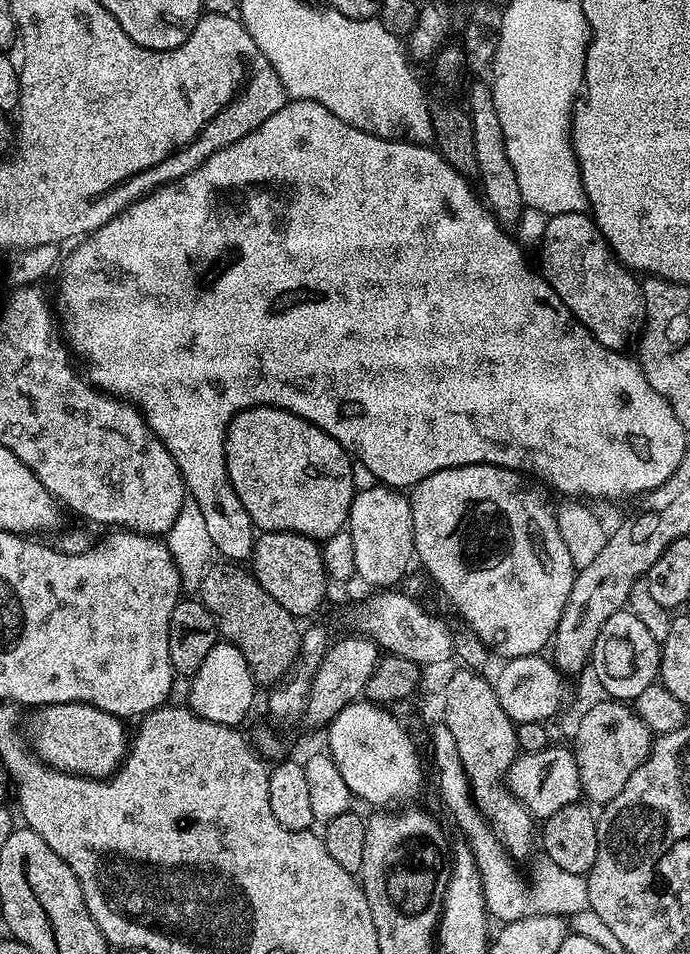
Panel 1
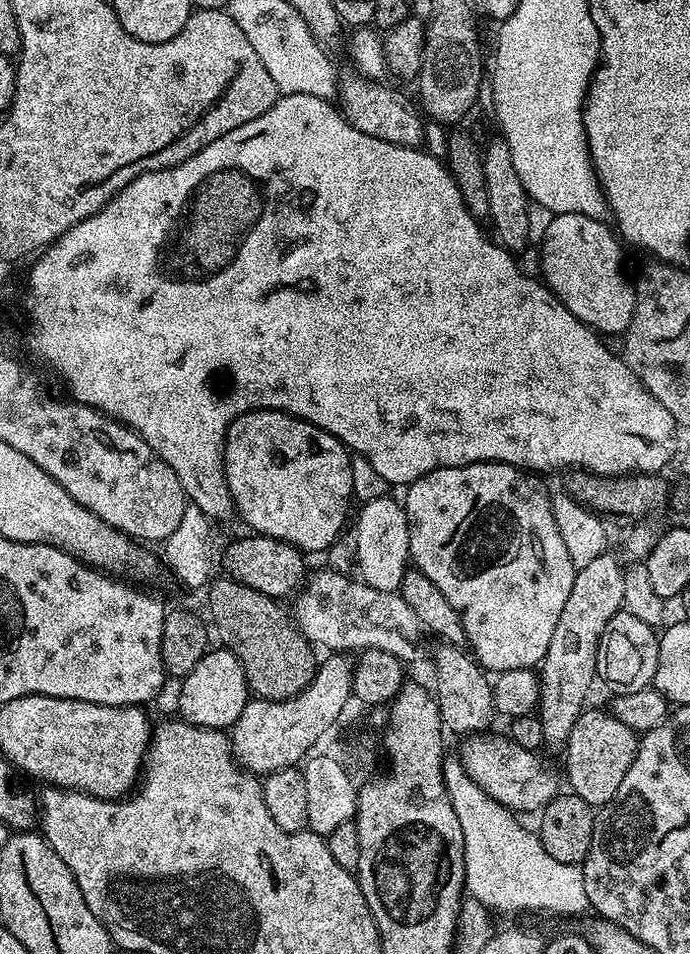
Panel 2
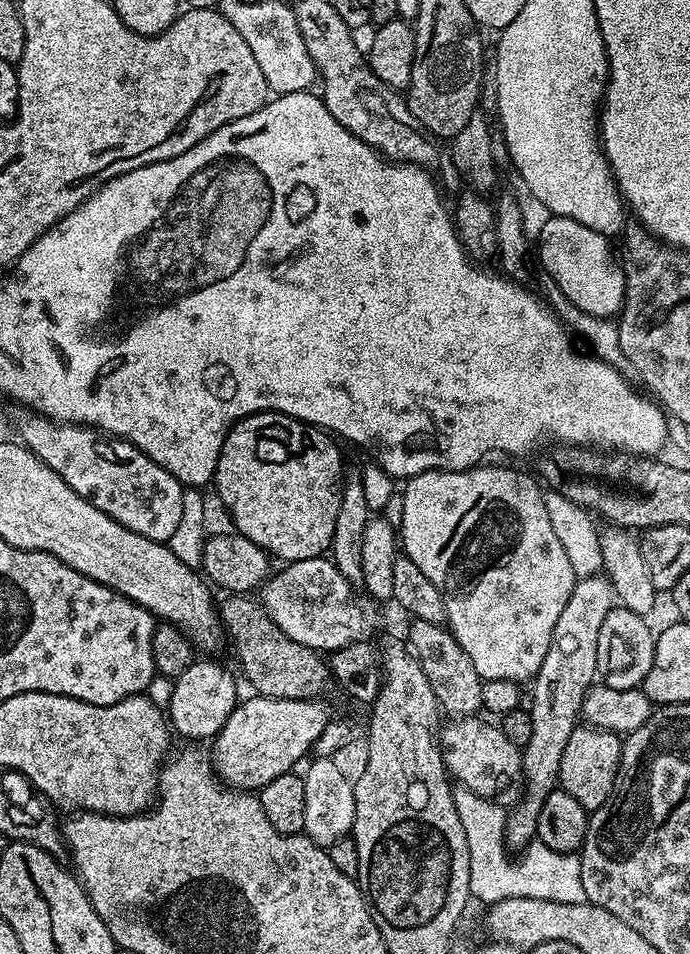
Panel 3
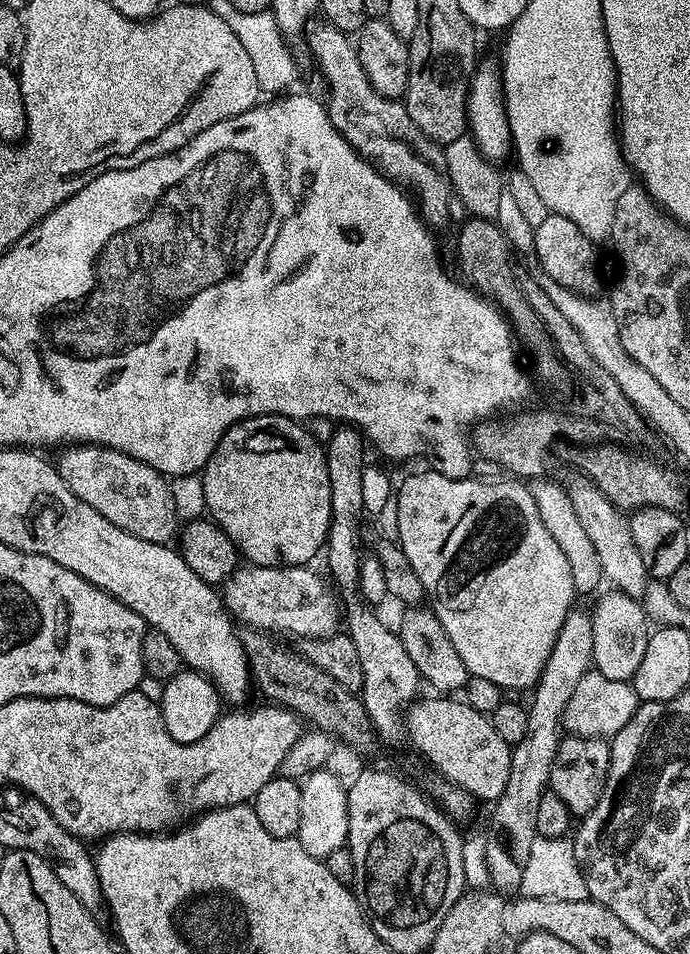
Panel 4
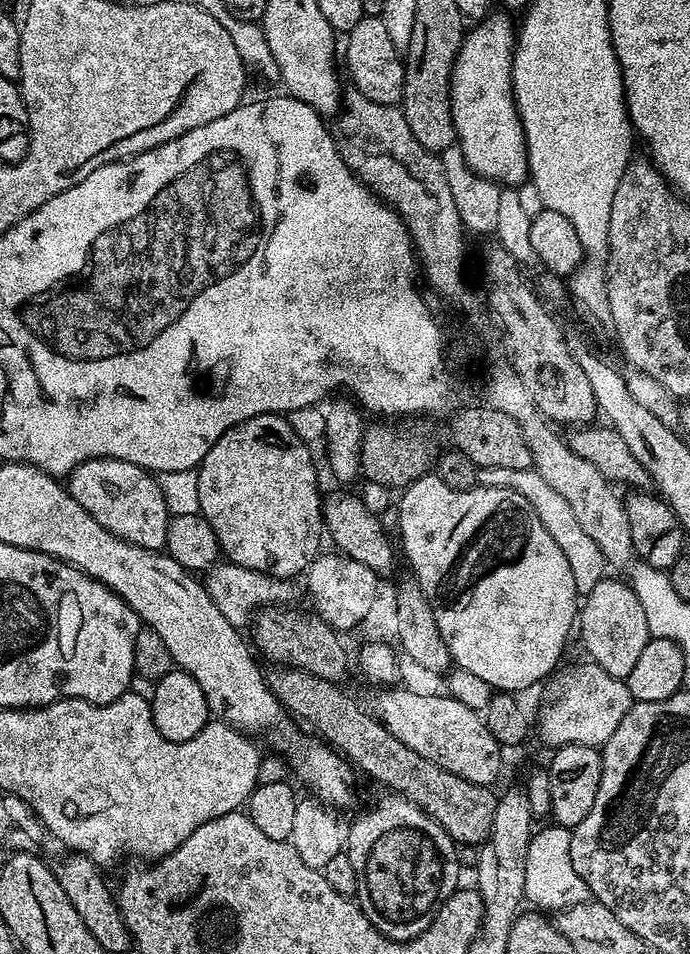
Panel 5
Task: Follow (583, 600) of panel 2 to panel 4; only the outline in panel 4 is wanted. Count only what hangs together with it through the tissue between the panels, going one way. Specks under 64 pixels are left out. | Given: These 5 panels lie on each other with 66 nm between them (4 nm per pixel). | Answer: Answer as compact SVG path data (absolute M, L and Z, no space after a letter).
M587 611L569 612L566 622L562 622L562 630L558 630L554 650L550 650L550 658L534 685L536 697L532 704L527 705L526 738L512 748L510 782L506 782L506 790L502 790L500 797L494 801L493 808L496 809L492 812L492 837L487 837L484 853L491 887L501 893L512 894L515 893L512 891L520 888L524 867L530 858L530 846L538 835L538 802L548 788L550 770L562 739L564 711L578 682L582 682L584 675L593 667L593 650L594 626L591 615Z

